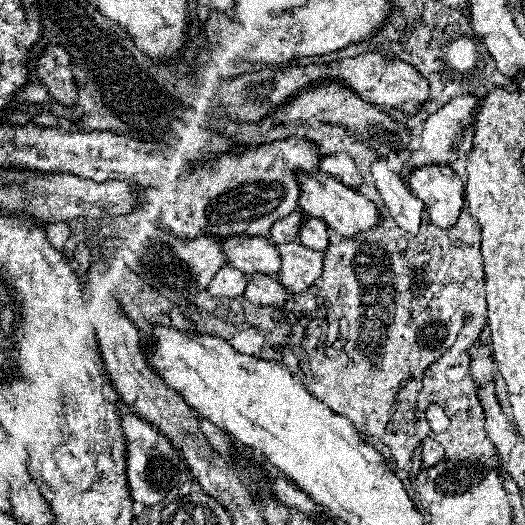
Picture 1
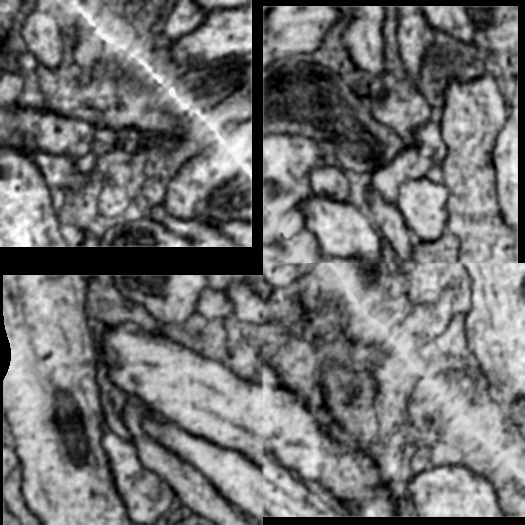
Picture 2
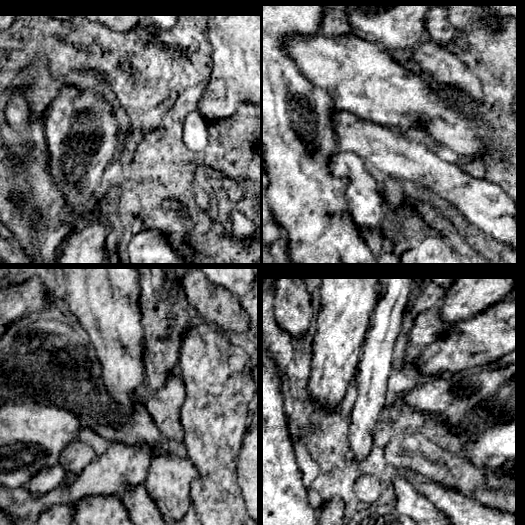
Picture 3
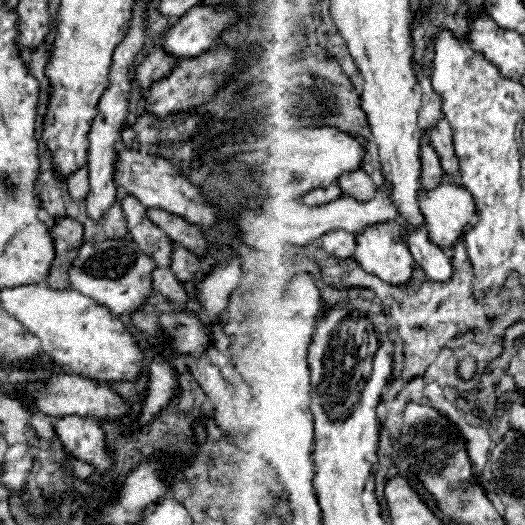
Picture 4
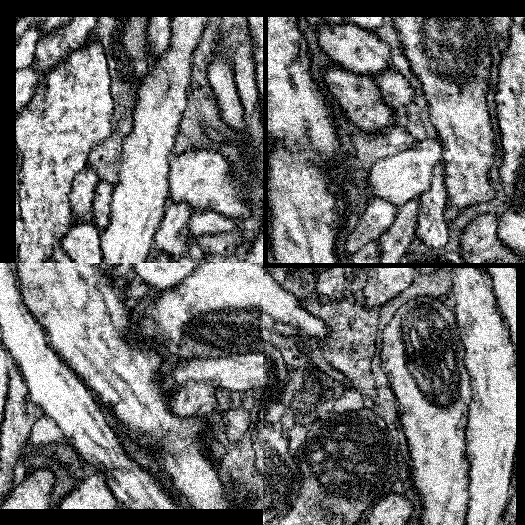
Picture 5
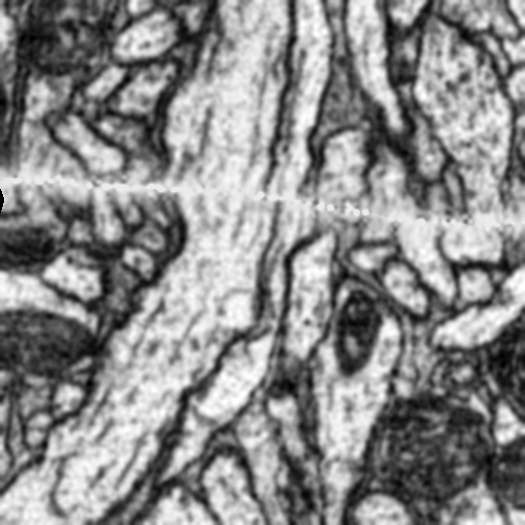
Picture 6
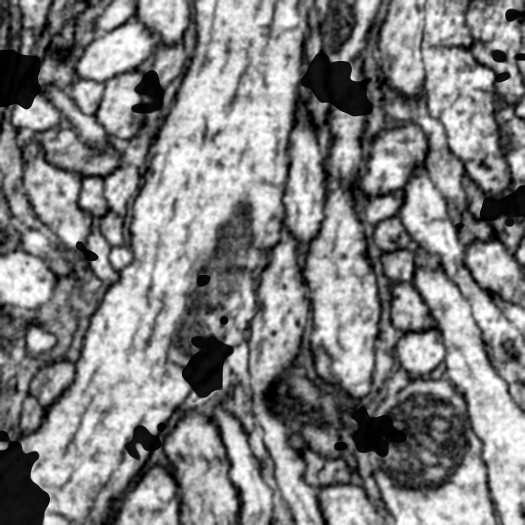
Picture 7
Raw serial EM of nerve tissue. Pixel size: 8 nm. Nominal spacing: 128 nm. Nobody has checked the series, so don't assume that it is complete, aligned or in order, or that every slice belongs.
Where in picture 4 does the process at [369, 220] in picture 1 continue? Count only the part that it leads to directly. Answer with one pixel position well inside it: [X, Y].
[380, 250]

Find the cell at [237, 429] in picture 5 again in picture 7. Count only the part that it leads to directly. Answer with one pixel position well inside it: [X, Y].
[33, 414]

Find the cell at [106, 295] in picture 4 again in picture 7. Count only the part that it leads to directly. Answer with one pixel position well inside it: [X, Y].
[20, 280]

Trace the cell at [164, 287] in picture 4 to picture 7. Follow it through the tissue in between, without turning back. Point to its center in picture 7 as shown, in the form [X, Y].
[119, 257]

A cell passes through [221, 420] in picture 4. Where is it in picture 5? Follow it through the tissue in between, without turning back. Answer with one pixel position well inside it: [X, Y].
[19, 415]

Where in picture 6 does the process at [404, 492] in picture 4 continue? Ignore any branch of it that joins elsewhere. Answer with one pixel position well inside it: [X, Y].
[382, 517]

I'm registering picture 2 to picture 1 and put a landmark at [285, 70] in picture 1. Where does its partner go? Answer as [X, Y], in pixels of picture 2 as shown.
[267, 77]

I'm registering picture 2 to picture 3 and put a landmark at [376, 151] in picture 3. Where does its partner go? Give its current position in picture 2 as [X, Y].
[131, 425]

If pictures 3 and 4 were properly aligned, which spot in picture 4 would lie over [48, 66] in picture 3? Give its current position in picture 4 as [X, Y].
[315, 305]

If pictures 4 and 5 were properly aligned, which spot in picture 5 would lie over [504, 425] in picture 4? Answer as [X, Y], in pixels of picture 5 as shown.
[274, 438]

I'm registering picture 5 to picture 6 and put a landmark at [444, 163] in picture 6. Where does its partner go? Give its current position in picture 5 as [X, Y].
[86, 180]

